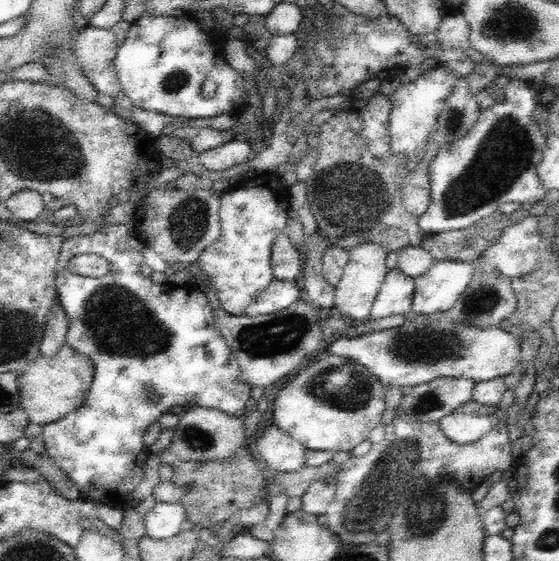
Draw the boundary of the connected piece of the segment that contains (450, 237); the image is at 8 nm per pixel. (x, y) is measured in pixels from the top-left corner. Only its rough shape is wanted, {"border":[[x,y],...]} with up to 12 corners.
{"border":[[498,209],[463,230],[425,234],[436,261],[473,262],[525,209]]}

